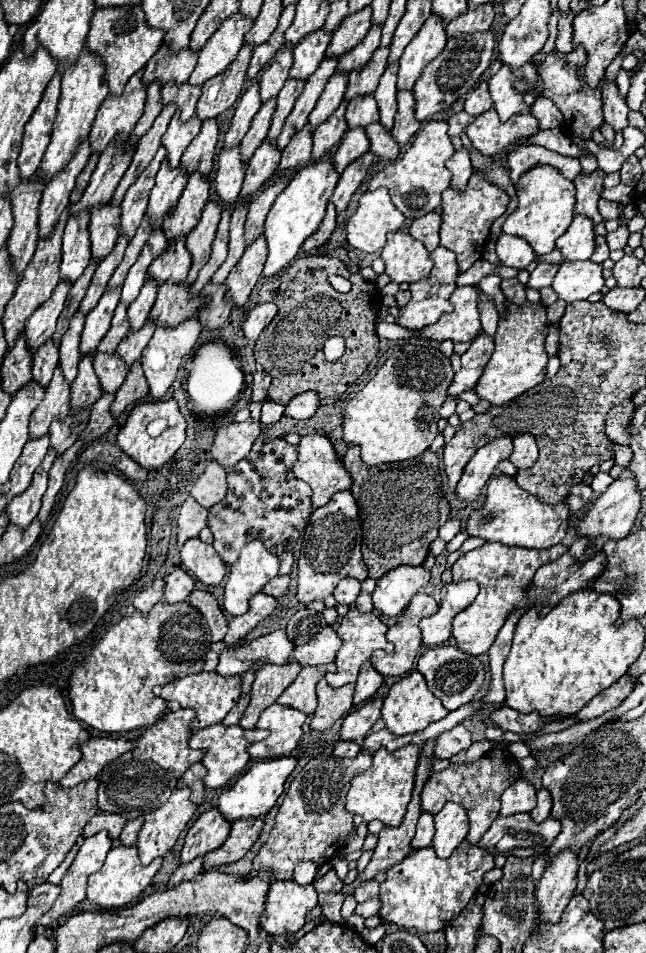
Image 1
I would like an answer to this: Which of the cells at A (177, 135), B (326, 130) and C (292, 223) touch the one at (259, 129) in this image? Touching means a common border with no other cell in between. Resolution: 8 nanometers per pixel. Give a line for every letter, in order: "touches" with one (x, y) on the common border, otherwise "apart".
A: apart
B: apart
C: apart

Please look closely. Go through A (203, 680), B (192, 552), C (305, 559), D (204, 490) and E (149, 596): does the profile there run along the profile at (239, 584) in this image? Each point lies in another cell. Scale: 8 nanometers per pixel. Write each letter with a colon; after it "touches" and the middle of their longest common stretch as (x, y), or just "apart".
A: apart
B: touches (224, 575)
C: apart
D: apart
E: apart

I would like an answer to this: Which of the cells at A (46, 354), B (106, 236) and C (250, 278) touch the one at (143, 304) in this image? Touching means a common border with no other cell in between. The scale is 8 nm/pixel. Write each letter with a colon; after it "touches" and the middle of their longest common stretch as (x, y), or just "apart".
A: apart
B: apart
C: apart

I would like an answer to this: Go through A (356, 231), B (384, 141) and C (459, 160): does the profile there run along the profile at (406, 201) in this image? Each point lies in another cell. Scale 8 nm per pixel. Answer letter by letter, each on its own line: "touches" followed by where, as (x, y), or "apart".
A: touches (390, 198)
B: touches (397, 156)
C: touches (448, 169)

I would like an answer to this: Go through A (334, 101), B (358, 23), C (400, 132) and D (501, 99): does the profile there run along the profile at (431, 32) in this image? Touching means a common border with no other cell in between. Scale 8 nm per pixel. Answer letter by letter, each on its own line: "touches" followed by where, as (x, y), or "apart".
A: apart
B: apart
C: touches (404, 90)
D: apart

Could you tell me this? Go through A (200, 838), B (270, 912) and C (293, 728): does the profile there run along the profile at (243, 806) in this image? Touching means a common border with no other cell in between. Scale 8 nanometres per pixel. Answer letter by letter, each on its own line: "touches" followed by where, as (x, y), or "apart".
A: touches (222, 815)
B: apart
C: touches (271, 758)

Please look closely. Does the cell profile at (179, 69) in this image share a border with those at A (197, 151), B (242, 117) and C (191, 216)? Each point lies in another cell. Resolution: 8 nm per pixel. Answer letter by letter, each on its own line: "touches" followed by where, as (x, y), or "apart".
A: apart
B: apart
C: apart

